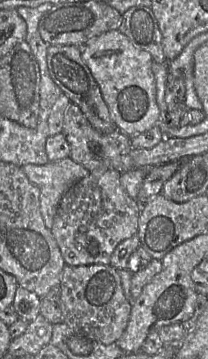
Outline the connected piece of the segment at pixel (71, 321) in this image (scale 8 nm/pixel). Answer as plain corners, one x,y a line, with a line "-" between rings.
65,265
60,277
63,322
91,341
115,343
123,334
130,317
131,304
124,295
120,276
111,265

